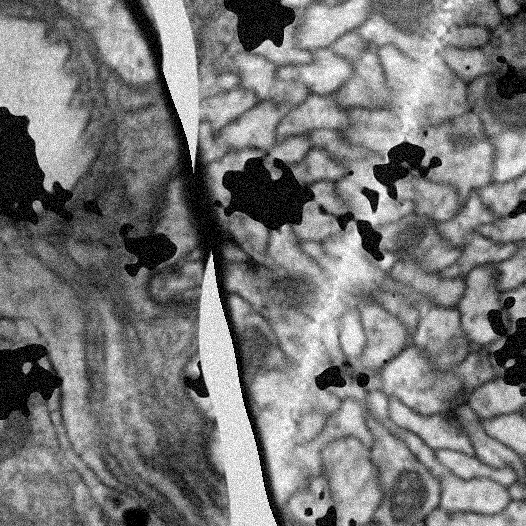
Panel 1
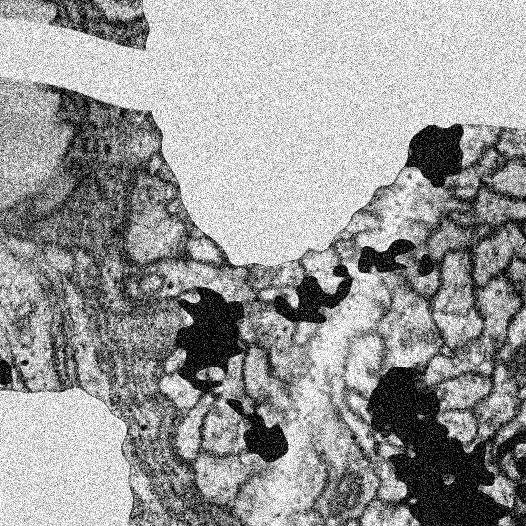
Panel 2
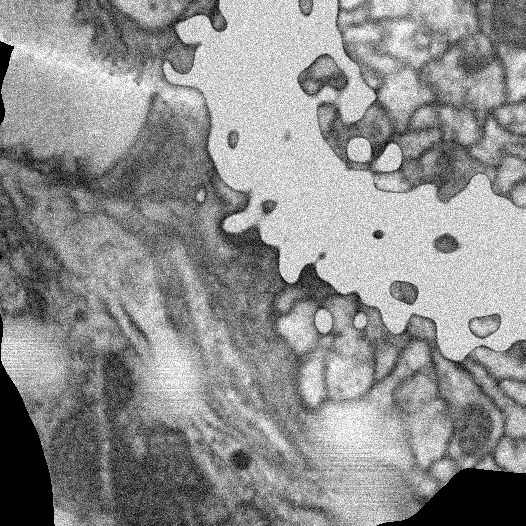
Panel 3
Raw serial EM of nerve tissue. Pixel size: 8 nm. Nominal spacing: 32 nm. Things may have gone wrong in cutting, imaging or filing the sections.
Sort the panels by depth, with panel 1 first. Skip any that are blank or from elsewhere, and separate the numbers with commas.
1, 3, 2

